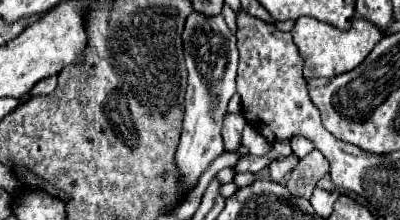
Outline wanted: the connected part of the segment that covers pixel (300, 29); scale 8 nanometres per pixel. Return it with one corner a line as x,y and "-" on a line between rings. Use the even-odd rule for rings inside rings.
301,16
295,22
295,28
291,30
295,46
299,48
299,54
303,58
303,76
307,80
323,76
323,78
333,78
339,74
345,74
349,70
353,70
355,66
359,66
365,56
369,56
369,52
375,48
375,44
383,38
383,34
377,30
377,26
373,26
371,22
365,22
363,18
353,18
353,26
349,32
341,32
337,28
333,28
331,24
319,22
315,18
307,18

